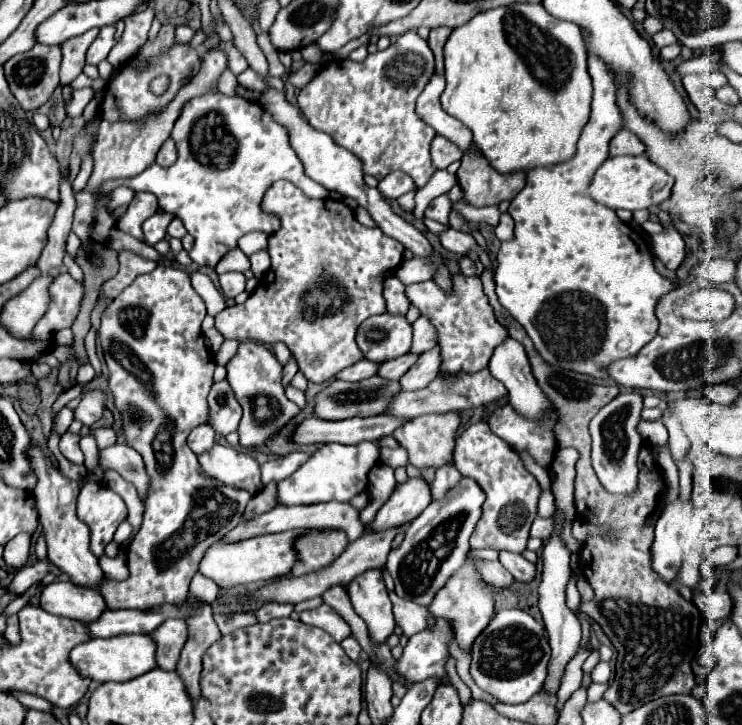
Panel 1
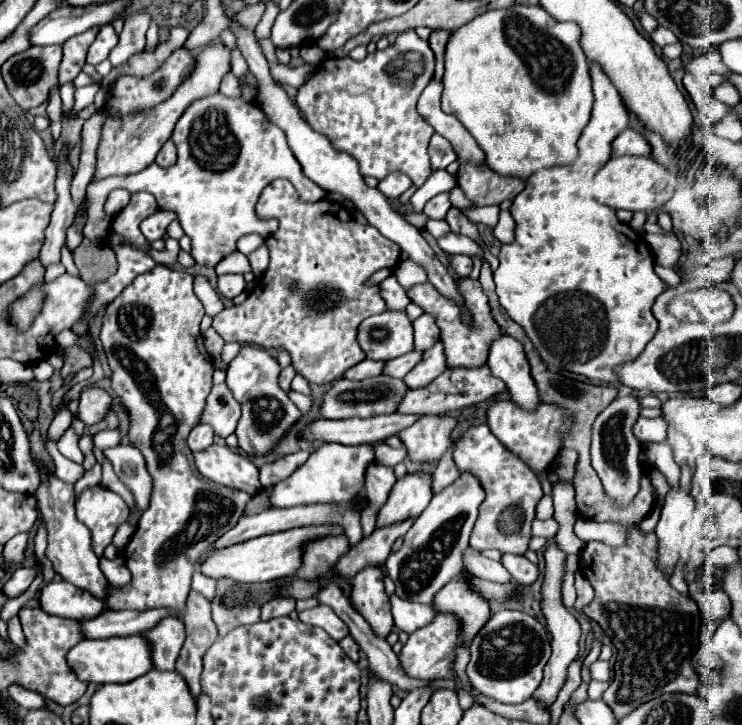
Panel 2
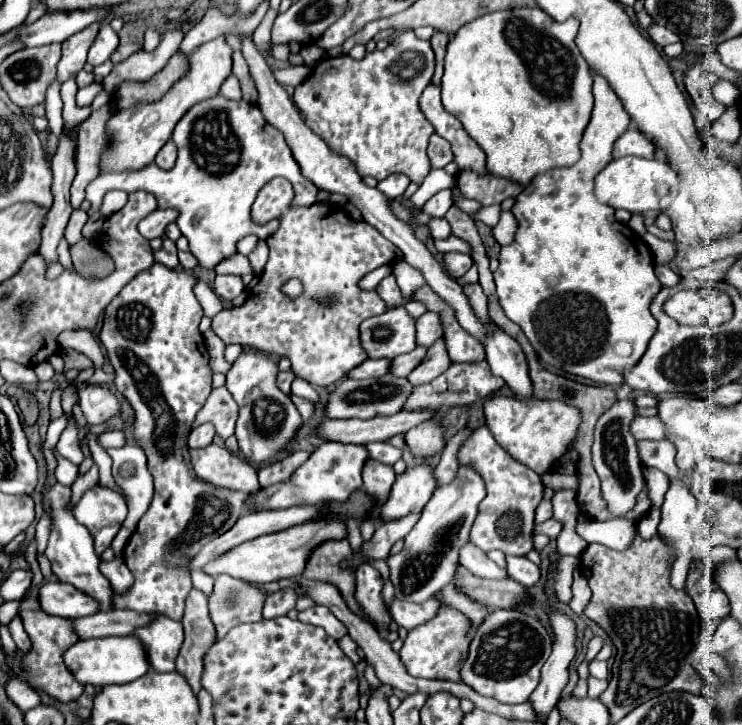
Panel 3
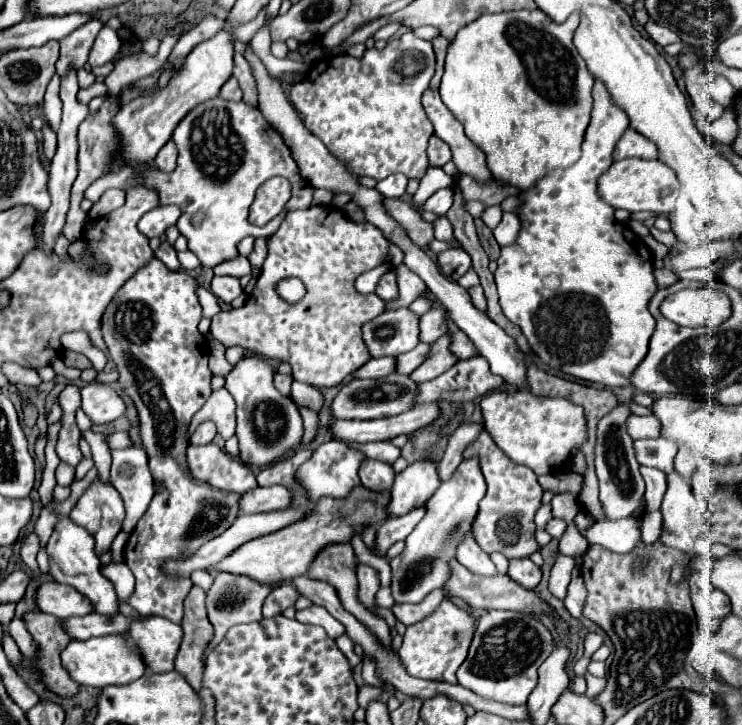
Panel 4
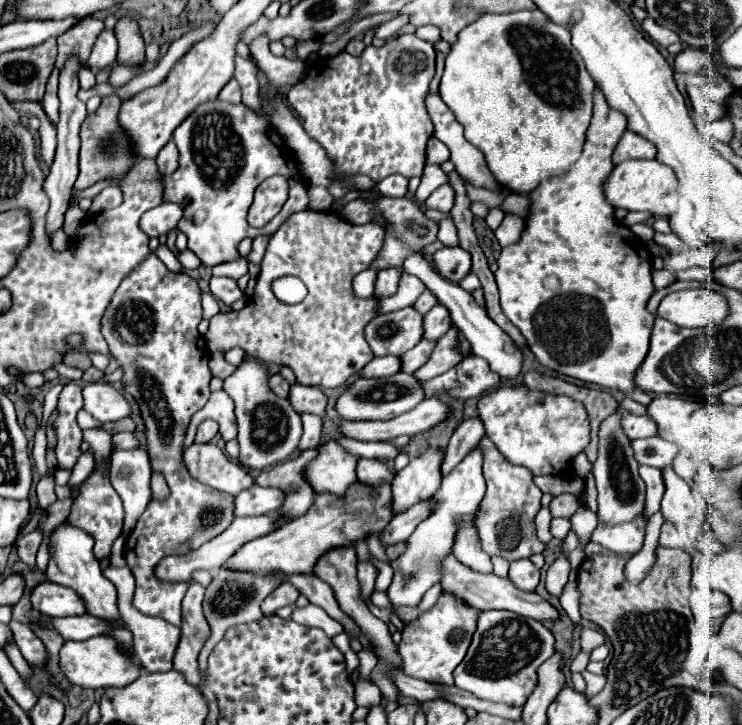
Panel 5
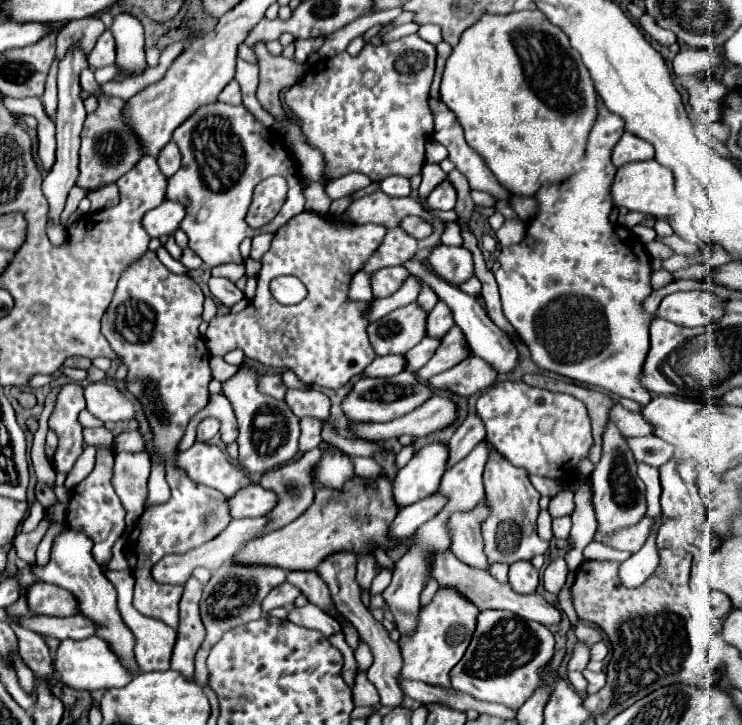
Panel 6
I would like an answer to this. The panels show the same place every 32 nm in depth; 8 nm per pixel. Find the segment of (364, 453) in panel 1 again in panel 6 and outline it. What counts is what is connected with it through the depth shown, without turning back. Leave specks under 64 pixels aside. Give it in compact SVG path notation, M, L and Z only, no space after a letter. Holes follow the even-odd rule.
M336 446L322 452L320 464L314 466L314 482L320 488L342 490L348 480L354 478L354 464L352 460ZM250 484L248 488L242 488L236 492L236 496L230 498L232 518L252 518L252 516L264 516L278 504L278 496L272 490L262 488L260 484Z

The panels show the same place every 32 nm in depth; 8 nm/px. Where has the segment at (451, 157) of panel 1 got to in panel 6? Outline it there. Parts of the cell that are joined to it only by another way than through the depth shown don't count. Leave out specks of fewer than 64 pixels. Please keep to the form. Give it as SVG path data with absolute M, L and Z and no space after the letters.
M430 140L430 142L426 144L426 162L440 164L440 162L442 162L442 160L446 160L446 158L448 158L448 150L446 150L440 142Z

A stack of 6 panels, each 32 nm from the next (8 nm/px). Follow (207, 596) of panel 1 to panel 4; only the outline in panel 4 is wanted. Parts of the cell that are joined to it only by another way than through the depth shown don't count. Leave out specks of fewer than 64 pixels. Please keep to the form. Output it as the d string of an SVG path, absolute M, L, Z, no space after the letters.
M196 570L196 572L190 574L190 578L192 578L194 586L200 586L204 592L208 592L210 586L212 586L212 582L214 582L214 576L208 574L206 570Z

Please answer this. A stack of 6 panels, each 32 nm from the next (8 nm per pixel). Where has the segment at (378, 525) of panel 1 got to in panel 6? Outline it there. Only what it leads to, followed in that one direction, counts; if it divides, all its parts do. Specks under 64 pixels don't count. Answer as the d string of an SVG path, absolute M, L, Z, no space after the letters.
M446 444L424 446L392 480L394 500L398 508L406 508L422 498L428 498L440 486L444 464L448 460Z

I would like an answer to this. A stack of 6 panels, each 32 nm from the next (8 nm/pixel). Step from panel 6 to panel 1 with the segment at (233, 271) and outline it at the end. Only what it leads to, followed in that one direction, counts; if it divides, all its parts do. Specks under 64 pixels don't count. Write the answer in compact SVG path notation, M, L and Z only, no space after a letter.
M232 248L216 266L216 272L218 274L224 274L224 272L246 272L250 270L250 260L248 256L240 250L240 248Z

